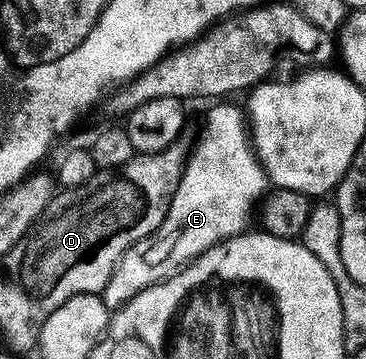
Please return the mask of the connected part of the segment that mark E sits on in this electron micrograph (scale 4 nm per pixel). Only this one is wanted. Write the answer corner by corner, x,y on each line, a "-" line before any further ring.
228,102
213,103
216,105
209,110
200,132
201,140
183,161
180,179
166,204
164,220
149,236
130,245
116,264
114,274
110,274
110,282
106,282
102,293
104,305
110,310
121,308
134,294
189,267
214,245
249,231
252,211
256,203
258,208
265,199
270,181
250,143
241,105
239,108
224,103

